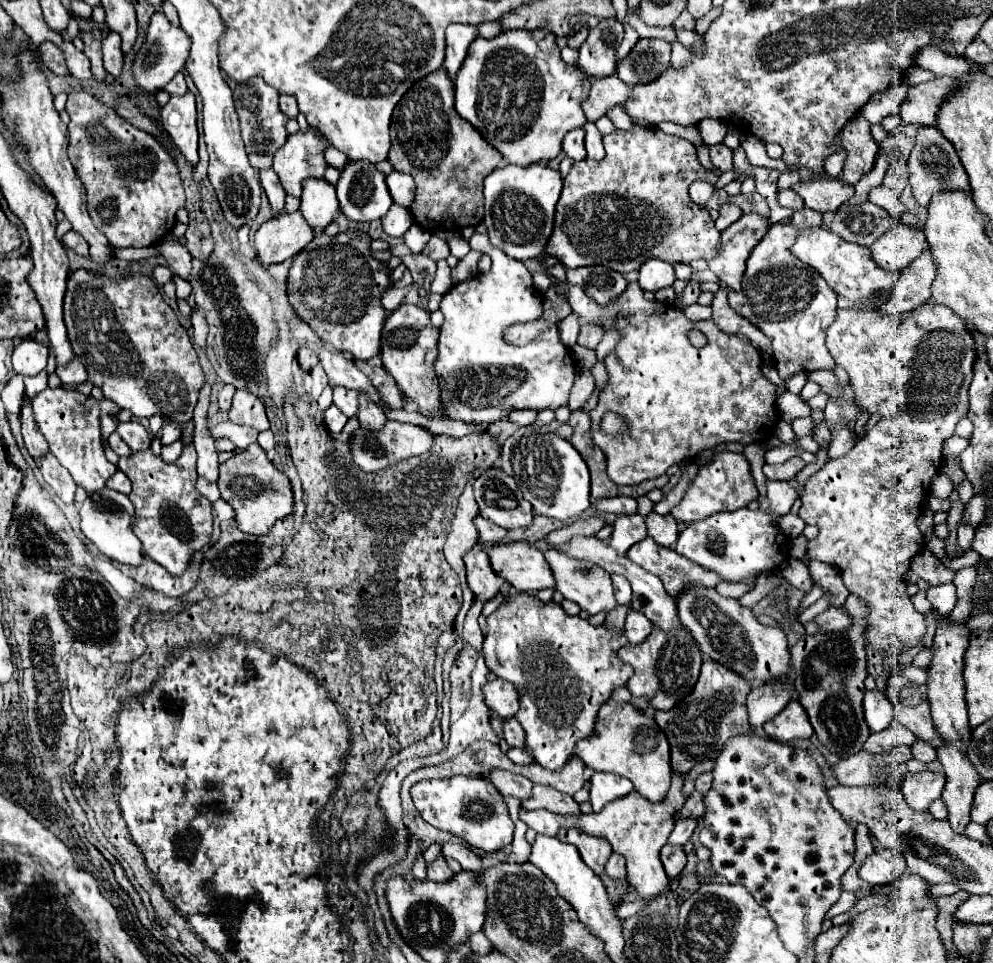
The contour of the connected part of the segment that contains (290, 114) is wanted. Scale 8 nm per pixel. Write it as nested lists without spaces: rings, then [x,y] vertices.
[[[281,96],[279,106],[281,106],[281,112],[287,114],[287,118],[297,118],[299,108],[297,108],[297,100],[295,100],[295,96]]]

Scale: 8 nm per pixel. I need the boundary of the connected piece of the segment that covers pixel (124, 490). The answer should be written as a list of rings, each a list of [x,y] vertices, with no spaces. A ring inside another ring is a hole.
[[[117,470],[117,472],[107,480],[107,486],[109,486],[111,490],[121,492],[121,494],[129,494],[129,492],[131,492],[131,480],[129,480],[121,470]]]

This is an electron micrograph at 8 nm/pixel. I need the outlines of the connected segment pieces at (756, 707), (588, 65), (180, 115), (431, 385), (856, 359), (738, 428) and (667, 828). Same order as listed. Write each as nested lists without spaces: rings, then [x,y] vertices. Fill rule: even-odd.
[[[765,684],[765,688],[753,688],[747,696],[749,722],[751,726],[763,726],[767,720],[775,718],[787,702],[793,698],[793,684],[785,684],[785,688],[777,688],[777,684]]]
[[[617,18],[601,20],[595,28],[589,28],[589,38],[583,42],[579,48],[579,66],[583,72],[601,78],[601,76],[611,76],[615,72],[615,52],[623,40],[623,24]]]
[[[191,92],[183,96],[173,96],[167,106],[161,108],[161,124],[165,132],[175,142],[177,150],[185,156],[191,166],[197,166],[197,108],[195,96]]]
[[[399,306],[389,314],[381,336],[381,360],[385,370],[395,378],[401,392],[411,398],[421,414],[441,414],[441,400],[433,362],[437,358],[439,330],[431,326],[429,312],[419,306]]]
[[[923,304],[919,306],[919,320],[905,320],[901,322],[899,326],[893,326],[889,316],[881,316],[879,310],[837,310],[837,318],[835,322],[827,328],[827,348],[833,356],[833,360],[843,366],[849,374],[849,380],[851,380],[851,388],[855,392],[855,400],[867,408],[869,414],[881,414],[881,420],[877,422],[877,426],[873,426],[871,430],[865,432],[865,436],[861,438],[861,442],[855,442],[855,446],[843,456],[843,458],[835,458],[835,460],[829,460],[817,474],[813,474],[807,484],[805,484],[805,492],[801,496],[801,510],[799,510],[799,518],[805,522],[805,524],[813,524],[819,528],[819,534],[807,544],[807,552],[805,552],[805,558],[807,560],[819,560],[819,562],[825,562],[825,564],[831,564],[835,566],[841,576],[843,576],[843,582],[845,586],[849,588],[851,594],[859,596],[867,608],[869,608],[869,616],[867,616],[867,626],[865,626],[865,638],[869,640],[869,646],[877,652],[877,654],[891,654],[895,652],[897,648],[901,648],[903,640],[909,640],[909,648],[917,646],[925,634],[925,616],[919,614],[911,600],[909,600],[909,594],[907,594],[907,584],[903,584],[903,576],[907,574],[909,570],[909,564],[911,564],[911,558],[917,556],[921,550],[923,550],[923,534],[919,532],[917,528],[917,518],[923,510],[921,502],[925,500],[927,496],[927,488],[931,484],[931,478],[939,472],[939,466],[941,466],[941,446],[943,446],[943,440],[949,438],[957,426],[957,422],[961,418],[967,416],[969,412],[969,396],[967,396],[967,390],[969,390],[969,384],[973,380],[973,360],[977,360],[977,352],[975,352],[975,340],[973,340],[973,332],[967,328],[967,324],[953,314],[953,310],[949,310],[947,306],[929,306],[929,304]]]
[[[629,282],[625,292],[605,306],[593,302],[579,286],[569,286],[567,300],[573,308],[573,314],[579,316],[581,324],[599,324],[603,330],[617,330],[621,336],[619,344],[605,356],[609,382],[599,394],[597,408],[589,414],[593,442],[605,452],[607,474],[615,484],[631,486],[643,480],[657,478],[665,474],[669,466],[679,464],[685,458],[695,458],[701,450],[715,448],[725,442],[741,442],[743,446],[751,442],[763,442],[769,438],[769,422],[773,434],[773,428],[777,424],[777,388],[763,376],[761,354],[749,344],[749,338],[725,334],[717,328],[717,324],[713,324],[713,320],[691,322],[673,304],[663,304],[659,300],[649,302],[645,300],[643,290],[637,282]],[[691,328],[699,328],[701,332],[705,332],[709,340],[705,348],[695,348],[689,344],[687,332]],[[607,412],[615,412],[625,420],[625,432],[605,434],[601,430],[601,420]]]
[[[681,772],[671,774],[671,788],[667,790],[667,796],[663,802],[649,802],[639,792],[631,792],[629,796],[623,796],[621,800],[615,800],[613,804],[607,804],[599,814],[579,814],[579,816],[559,816],[549,810],[537,810],[537,812],[525,812],[521,808],[519,818],[527,824],[527,828],[533,828],[537,834],[555,836],[559,826],[575,826],[585,830],[591,836],[607,838],[613,846],[613,852],[619,852],[627,862],[627,880],[635,886],[639,896],[651,898],[657,896],[669,882],[663,864],[659,860],[659,850],[663,844],[667,844],[667,838],[675,826],[675,816],[683,808],[687,796],[683,794],[683,776]]]

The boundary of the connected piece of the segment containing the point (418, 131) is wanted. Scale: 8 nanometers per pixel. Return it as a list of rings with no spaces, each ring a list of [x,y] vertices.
[[[445,68],[427,74],[423,80],[413,84],[409,92],[405,92],[393,112],[391,136],[389,160],[395,170],[411,174],[417,184],[411,210],[423,230],[435,232],[437,226],[439,230],[461,230],[465,226],[477,226],[483,220],[483,178],[503,164],[503,156],[485,144],[485,138],[477,132],[477,128],[457,116],[453,106],[453,80],[445,76]]]

